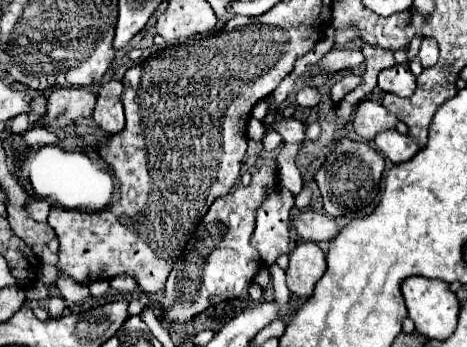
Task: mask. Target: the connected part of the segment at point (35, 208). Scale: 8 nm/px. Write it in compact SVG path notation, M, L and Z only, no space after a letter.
M30 198L28 200L30 218L36 218L38 222L44 222L48 218L48 212L50 212L50 204L46 200L40 200L40 198Z

